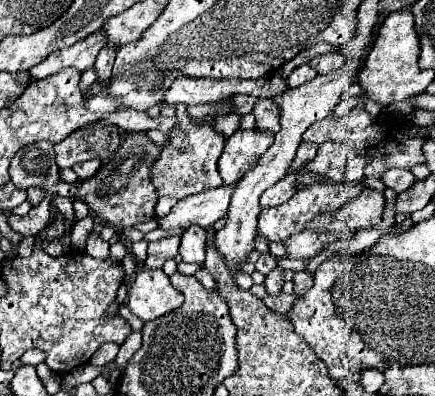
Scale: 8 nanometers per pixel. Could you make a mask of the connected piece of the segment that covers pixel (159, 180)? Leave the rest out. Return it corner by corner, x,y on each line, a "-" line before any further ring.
176,104
176,126
166,132
168,142
160,146
160,156
152,164
152,184
158,192
158,204
154,208
156,218
166,216
178,200
184,200
190,194
198,194
206,188
218,188
222,186
222,178
218,174
218,158
224,148
224,136
214,130
214,122
198,122
188,114
186,104

